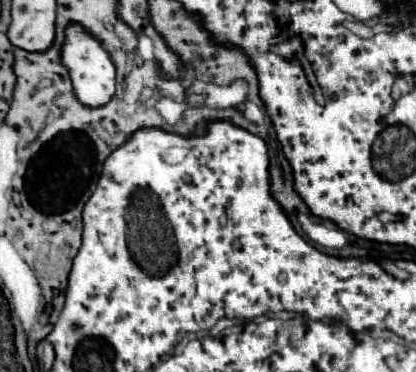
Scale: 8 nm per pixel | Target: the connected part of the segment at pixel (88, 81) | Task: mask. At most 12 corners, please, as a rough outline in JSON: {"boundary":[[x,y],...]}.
{"boundary":[[69,25],[63,63],[85,107],[107,105],[115,67],[95,37]]}

